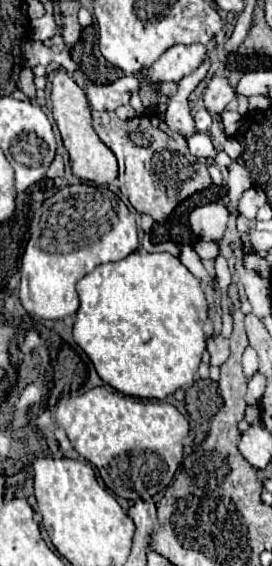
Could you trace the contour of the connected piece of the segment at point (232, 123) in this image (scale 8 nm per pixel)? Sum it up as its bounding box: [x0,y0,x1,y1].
[221,109,241,135]

